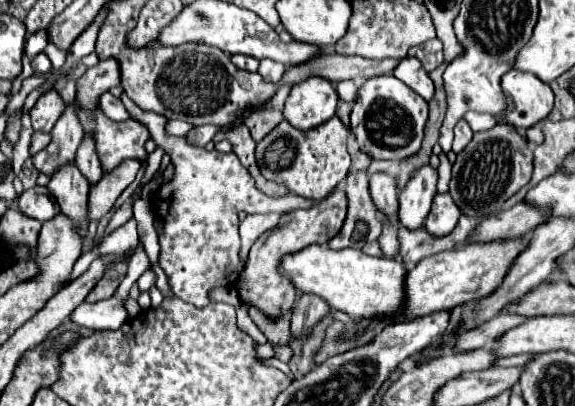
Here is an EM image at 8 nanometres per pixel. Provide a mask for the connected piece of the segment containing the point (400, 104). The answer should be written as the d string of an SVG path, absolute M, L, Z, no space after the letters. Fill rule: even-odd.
M394 75L372 77L356 93L350 113L350 127L360 149L372 159L404 159L420 149L424 139L424 125L428 119L428 103L420 99L408 85Z

